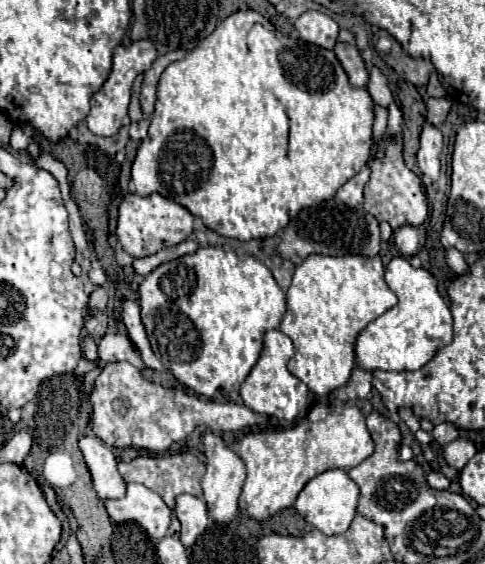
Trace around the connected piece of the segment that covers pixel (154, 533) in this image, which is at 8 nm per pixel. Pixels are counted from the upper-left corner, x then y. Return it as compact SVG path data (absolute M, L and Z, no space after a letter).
M127 483L125 497L107 499L105 509L115 523L139 525L155 543L167 535L171 523L171 509L159 493L141 483Z

